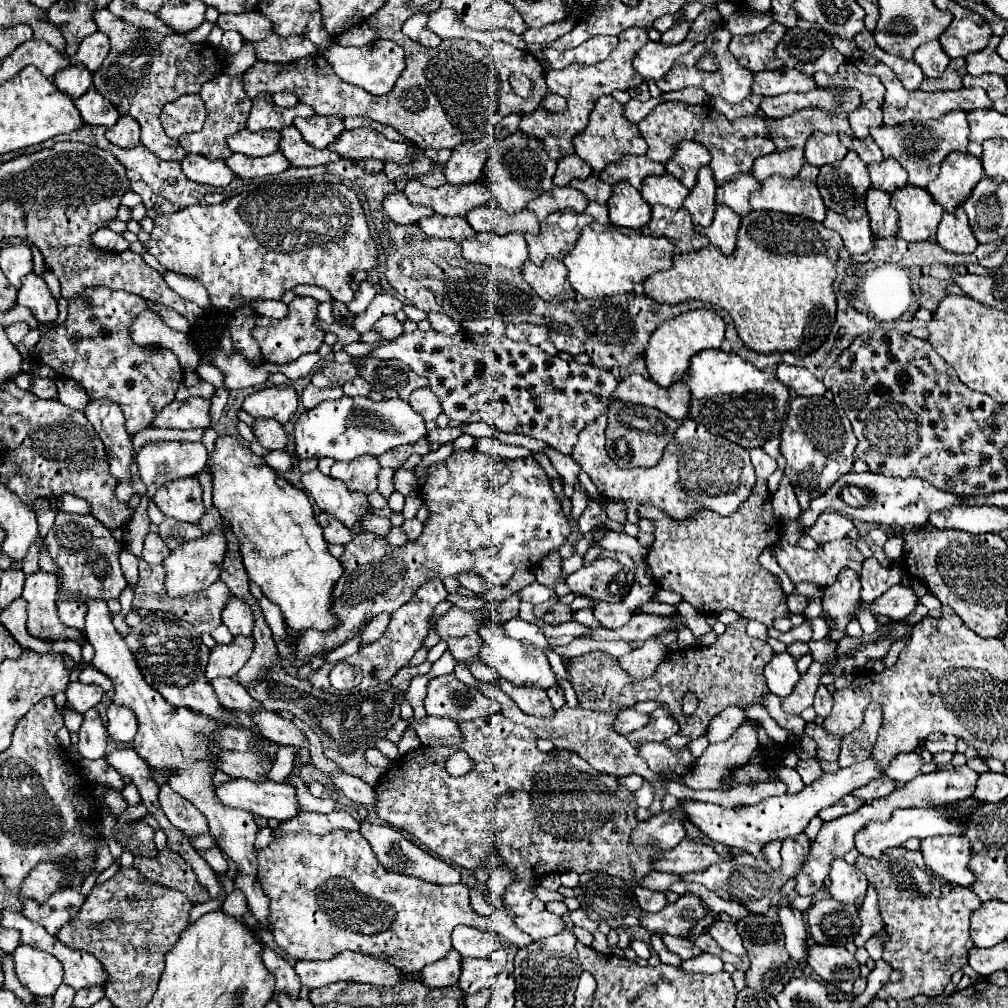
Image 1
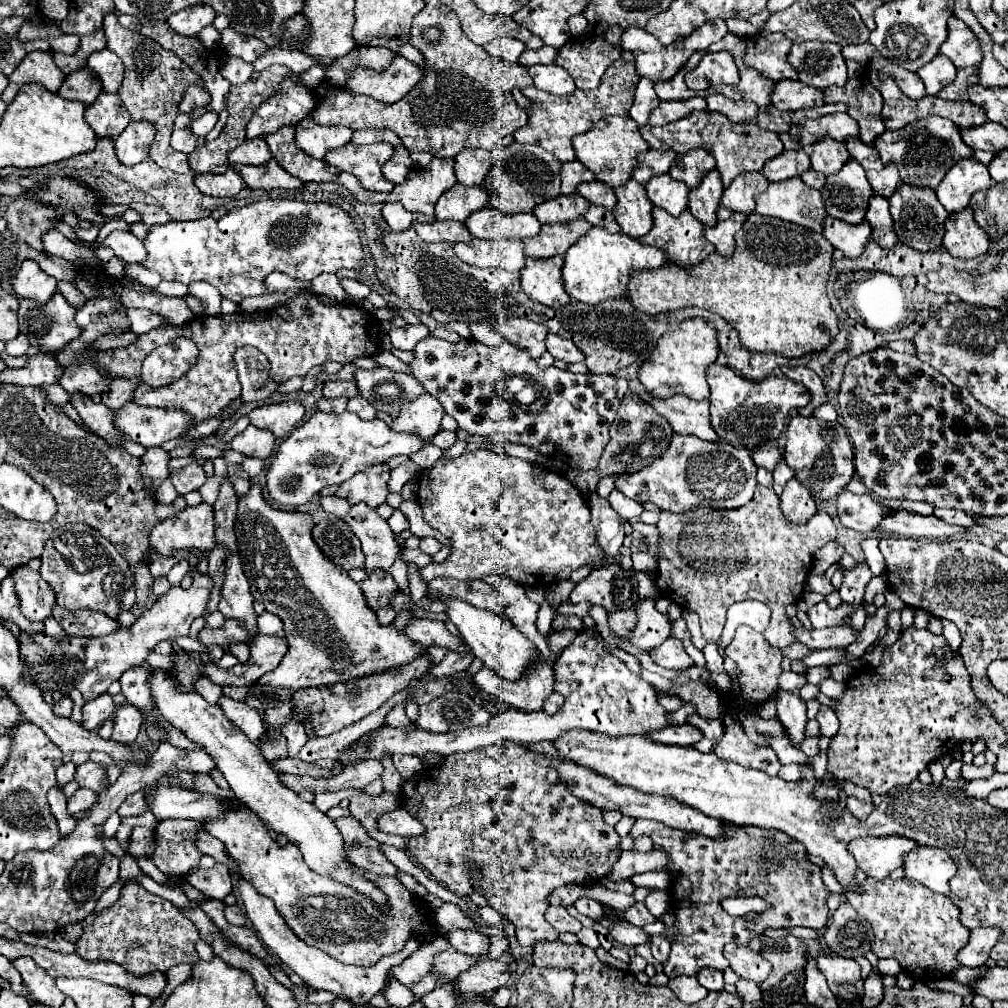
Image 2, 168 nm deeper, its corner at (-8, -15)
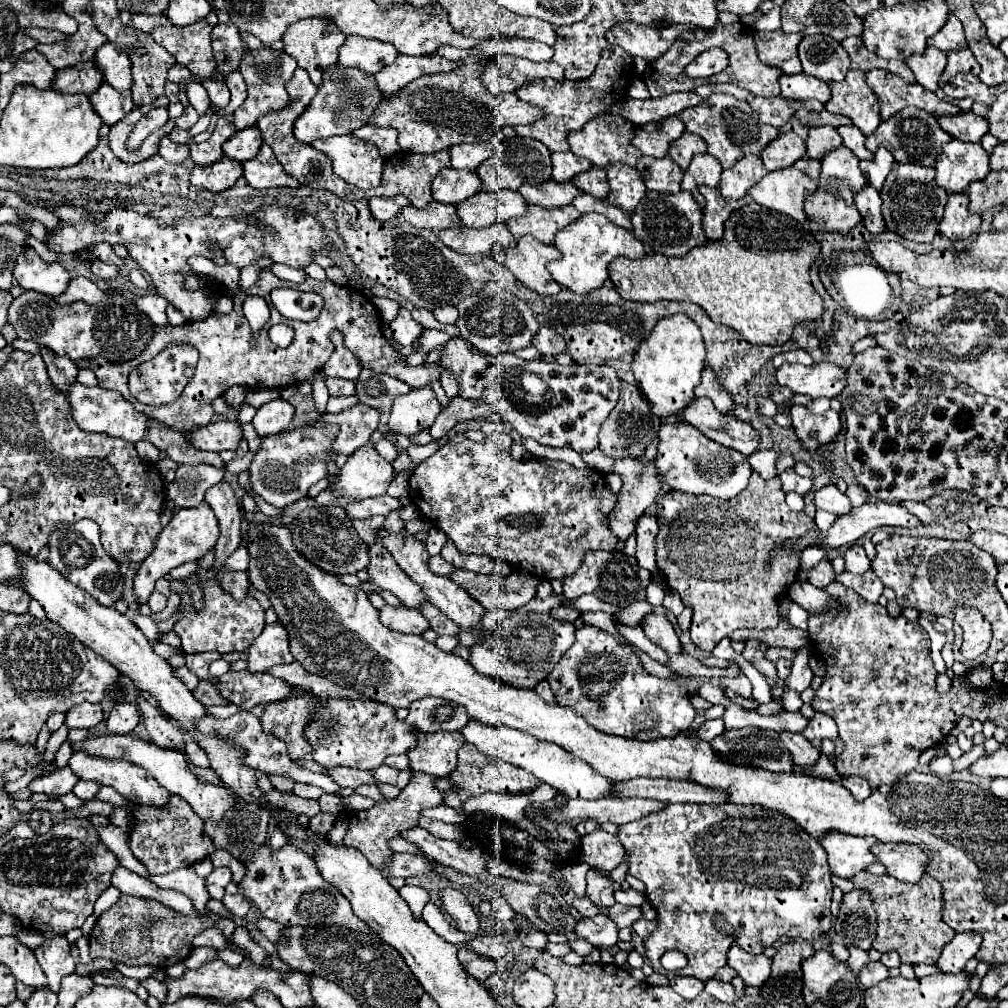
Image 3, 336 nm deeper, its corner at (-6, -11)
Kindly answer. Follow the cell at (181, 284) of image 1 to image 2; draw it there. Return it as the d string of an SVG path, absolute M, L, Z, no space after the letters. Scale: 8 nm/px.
M197 281L197 283L191 283L189 285L189 293L195 295L207 309L209 315L219 315L221 313L221 293L209 285L209 283L203 283L203 281Z

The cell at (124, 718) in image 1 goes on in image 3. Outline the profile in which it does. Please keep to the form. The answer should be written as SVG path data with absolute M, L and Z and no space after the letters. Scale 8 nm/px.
M123 701L123 703L117 703L109 717L107 717L107 731L109 733L131 733L137 725L139 725L139 709L135 703L129 703L129 701Z

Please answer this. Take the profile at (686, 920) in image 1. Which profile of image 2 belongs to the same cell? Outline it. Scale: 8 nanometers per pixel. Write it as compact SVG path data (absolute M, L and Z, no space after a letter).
M621 917L609 927L609 935L613 937L613 941L617 941L621 945L627 945L627 947L635 947L639 943L647 943L649 941L649 935L645 935L643 929L627 923Z

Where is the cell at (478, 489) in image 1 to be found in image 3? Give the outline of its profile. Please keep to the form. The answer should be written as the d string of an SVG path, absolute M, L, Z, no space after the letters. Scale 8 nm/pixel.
M495 431L489 435L489 439L485 443L475 443L467 437L453 437L449 443L445 443L435 455L431 455L429 459L425 459L423 463L417 465L417 469L413 471L411 479L409 479L409 495L411 501L419 507L419 511L431 519L443 533L449 535L449 539L455 543L455 547L459 549L461 555L491 555L497 557L505 563L509 563L511 567L515 567L517 571L529 571L531 575L537 575L539 579L565 579L565 575L573 575L573 571L577 571L577 567L581 567L581 559L585 557L585 551L613 551L617 545L617 539L613 537L613 533L609 531L609 527L605 525L605 511L609 515L609 511L613 509L617 497L609 491L609 487L605 485L605 479L601 473L595 471L579 471L563 461L549 461L549 459L529 459L529 461L515 461L509 455L509 445L511 445L511 437L503 431Z

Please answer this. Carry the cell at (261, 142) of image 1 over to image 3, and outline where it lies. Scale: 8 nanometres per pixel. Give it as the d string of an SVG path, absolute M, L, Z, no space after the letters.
M253 125L253 127L247 127L247 129L241 129L237 131L229 141L223 143L223 153L229 157L229 159L235 159L235 161L249 161L257 155L257 151L261 149L261 131Z

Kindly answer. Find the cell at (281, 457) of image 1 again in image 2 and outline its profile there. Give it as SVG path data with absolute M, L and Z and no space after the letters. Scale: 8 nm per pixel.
M247 457L247 459L241 463L241 469L243 469L249 477L259 475L259 473L263 471L263 467L265 467L265 463L263 463L261 459L251 459L251 457Z

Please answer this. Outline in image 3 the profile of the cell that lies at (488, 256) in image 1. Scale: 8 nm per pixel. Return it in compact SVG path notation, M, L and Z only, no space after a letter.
M491 225L485 229L469 229L469 227L457 227L457 229L445 229L439 233L439 239L453 251L461 255L485 255L492 257L493 247L515 247L515 237L507 229L507 225Z

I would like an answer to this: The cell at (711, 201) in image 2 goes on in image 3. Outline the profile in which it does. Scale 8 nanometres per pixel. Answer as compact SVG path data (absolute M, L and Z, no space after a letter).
M703 153L703 155L695 155L689 169L685 171L685 177L681 181L681 189L683 191L689 191L693 195L693 199L705 207L705 201L701 199L701 193L699 193L699 187L701 185L707 185L707 187L713 187L717 189L719 187L719 179L721 179L721 165L717 165L717 159L713 159L711 155Z

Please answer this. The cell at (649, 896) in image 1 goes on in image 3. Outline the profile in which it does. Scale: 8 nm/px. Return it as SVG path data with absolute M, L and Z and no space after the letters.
M615 903L609 909L609 917L617 923L619 929L623 929L623 927L631 927L635 921L639 921L643 917L643 909L641 907L627 907L627 905Z

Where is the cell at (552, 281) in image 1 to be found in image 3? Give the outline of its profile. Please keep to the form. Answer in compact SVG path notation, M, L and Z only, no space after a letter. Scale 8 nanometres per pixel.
M527 235L519 239L513 249L505 251L498 246L493 247L492 256L505 265L523 287L539 295L557 295L561 291L561 285L553 283L547 271L547 263L561 257L555 245L543 245Z

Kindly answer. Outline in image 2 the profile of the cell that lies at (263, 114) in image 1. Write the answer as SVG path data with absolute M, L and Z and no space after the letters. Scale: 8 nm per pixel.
M285 77L279 91L261 103L247 123L247 139L279 129L283 123L299 123L315 107L315 95L307 87Z

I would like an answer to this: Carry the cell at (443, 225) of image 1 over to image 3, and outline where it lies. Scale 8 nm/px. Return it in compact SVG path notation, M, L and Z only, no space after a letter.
M431 201L427 209L417 207L405 207L401 215L413 225L413 227L425 227L425 229L449 229L449 227L461 227L461 221L457 217L457 211L453 205L443 205L437 201Z

